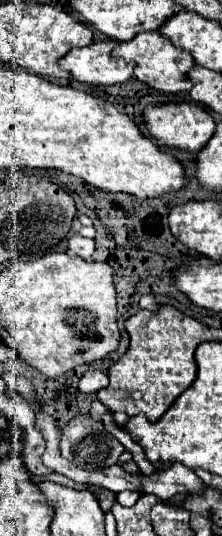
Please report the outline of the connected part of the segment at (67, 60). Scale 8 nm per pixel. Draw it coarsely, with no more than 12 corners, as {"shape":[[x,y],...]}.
{"shape":[[115,41],[71,49],[59,67],[87,85],[133,77],[133,63],[111,57]]}

